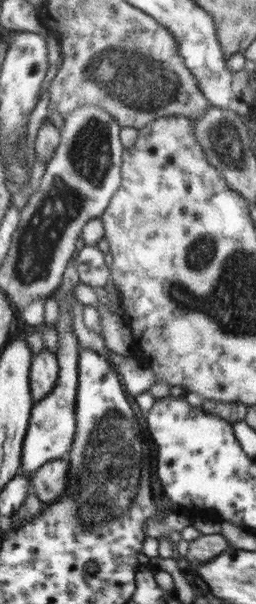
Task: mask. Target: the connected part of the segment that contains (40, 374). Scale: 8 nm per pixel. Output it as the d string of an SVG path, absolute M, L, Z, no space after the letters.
M43 349L32 358L31 393L36 402L46 397L55 386L59 375L59 364L55 354Z

